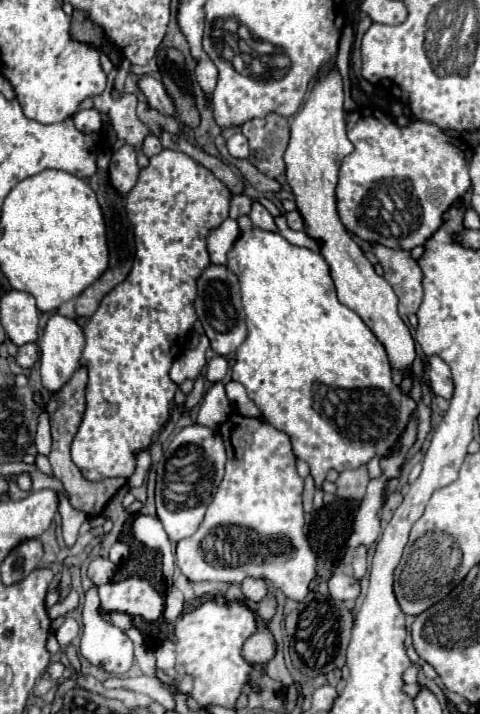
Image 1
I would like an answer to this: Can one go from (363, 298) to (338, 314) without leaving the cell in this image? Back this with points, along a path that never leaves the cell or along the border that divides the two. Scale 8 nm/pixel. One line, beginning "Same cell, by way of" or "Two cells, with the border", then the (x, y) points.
Two cells, with the border (321, 252), (326, 263), (330, 266), (330, 273), (334, 280), (338, 301), (352, 309), (352, 311), (355, 311), (384, 346), (391, 365), (392, 375)

